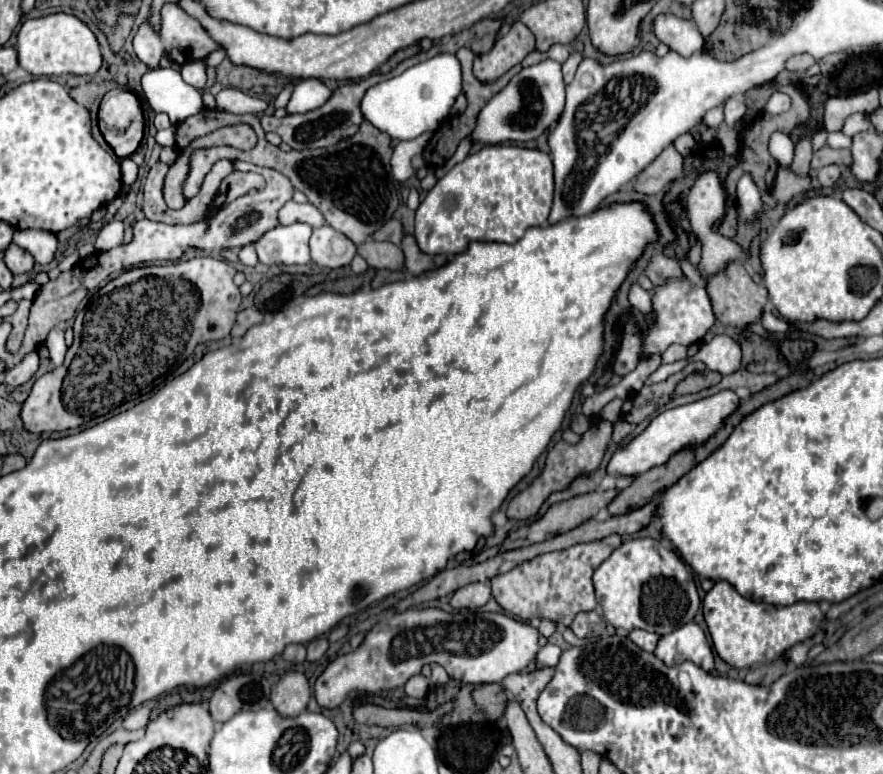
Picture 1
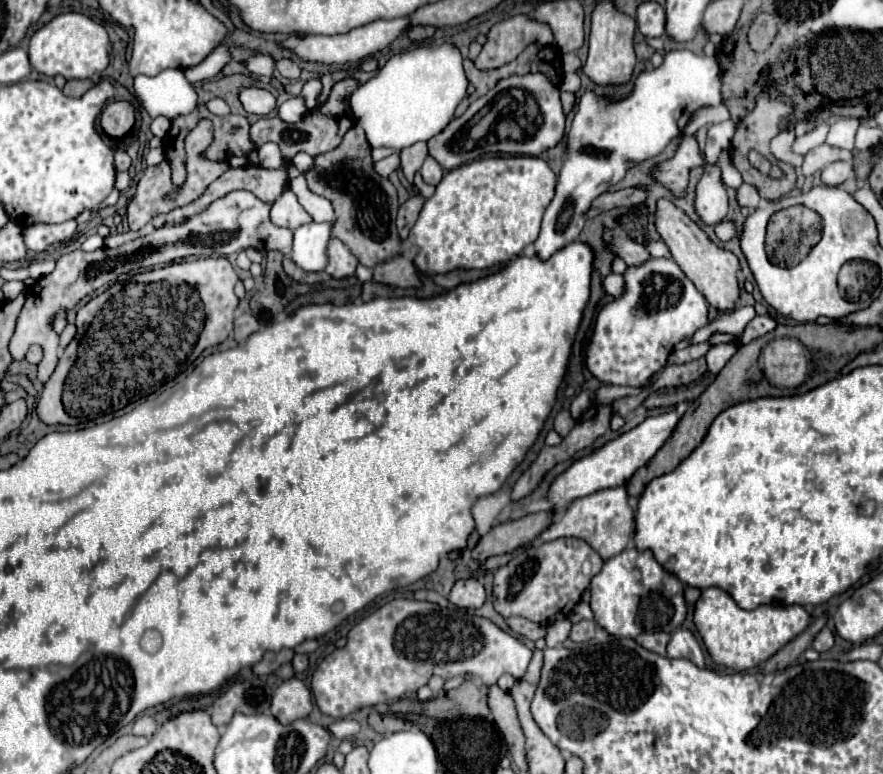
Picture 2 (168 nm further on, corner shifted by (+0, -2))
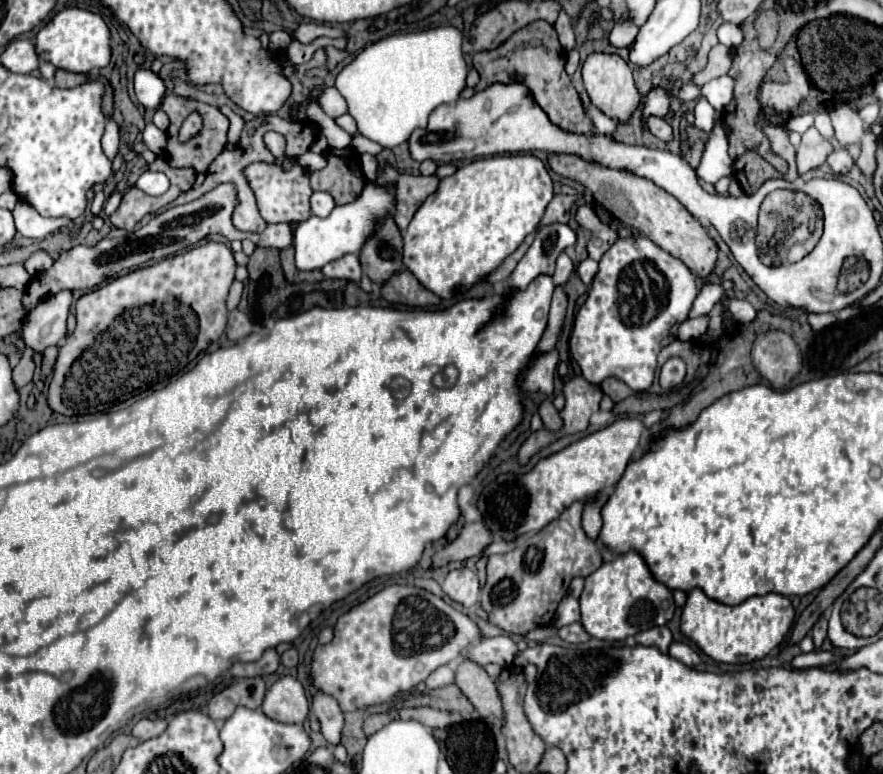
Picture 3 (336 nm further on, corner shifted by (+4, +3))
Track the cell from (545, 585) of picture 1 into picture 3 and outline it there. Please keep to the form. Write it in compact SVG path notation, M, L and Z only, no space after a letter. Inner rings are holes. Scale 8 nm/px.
M574 502L560 518L528 536L514 550L490 556L488 578L480 590L480 604L490 624L516 636L526 636L534 628L550 626L570 580L576 576L586 578L602 566L598 542L588 538L582 528L582 510L584 502Z

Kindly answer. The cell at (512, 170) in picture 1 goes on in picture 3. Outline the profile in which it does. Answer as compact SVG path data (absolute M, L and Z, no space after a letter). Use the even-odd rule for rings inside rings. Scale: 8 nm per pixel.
M532 154L490 156L464 164L456 174L442 178L438 190L416 210L404 234L404 266L418 278L418 282L422 282L422 286L448 300L458 288L468 290L496 270L522 244L522 240L536 230L552 196L550 174L544 162Z

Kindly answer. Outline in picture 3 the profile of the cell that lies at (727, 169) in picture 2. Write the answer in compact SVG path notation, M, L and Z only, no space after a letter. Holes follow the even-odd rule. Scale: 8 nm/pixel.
M716 126L712 130L712 136L706 144L702 162L696 168L696 174L700 180L704 180L708 184L714 184L722 176L732 174L732 160L728 156L728 136L722 126Z

